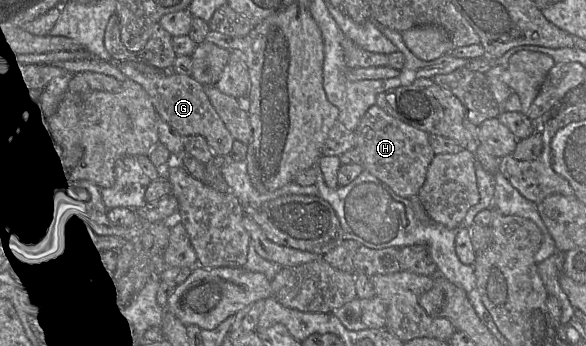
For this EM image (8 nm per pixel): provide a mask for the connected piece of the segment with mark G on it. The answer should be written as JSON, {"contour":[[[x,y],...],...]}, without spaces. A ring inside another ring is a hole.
{"contour":[[[136,62],[116,64],[127,79],[138,83],[146,91],[158,116],[181,136],[202,135],[214,155],[227,156],[230,154],[234,137],[210,102],[203,84],[196,81],[191,75],[178,74],[172,71],[143,73],[136,68]]]}

